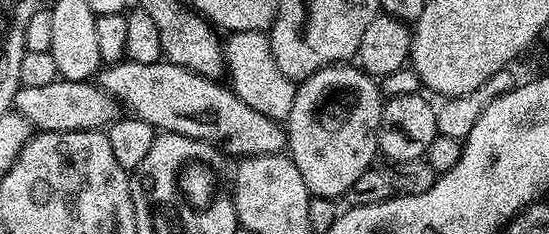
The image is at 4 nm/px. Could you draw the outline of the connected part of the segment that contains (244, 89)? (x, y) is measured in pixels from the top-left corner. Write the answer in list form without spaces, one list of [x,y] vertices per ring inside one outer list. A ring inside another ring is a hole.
[[[234,31],[223,40],[226,79],[233,93],[258,113],[277,121],[287,120],[294,109],[297,84],[274,61],[267,34],[262,31]]]

